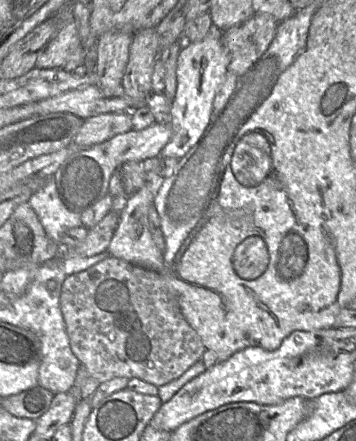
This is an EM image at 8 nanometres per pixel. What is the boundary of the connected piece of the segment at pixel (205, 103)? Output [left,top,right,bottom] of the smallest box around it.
[160,28,229,160]

